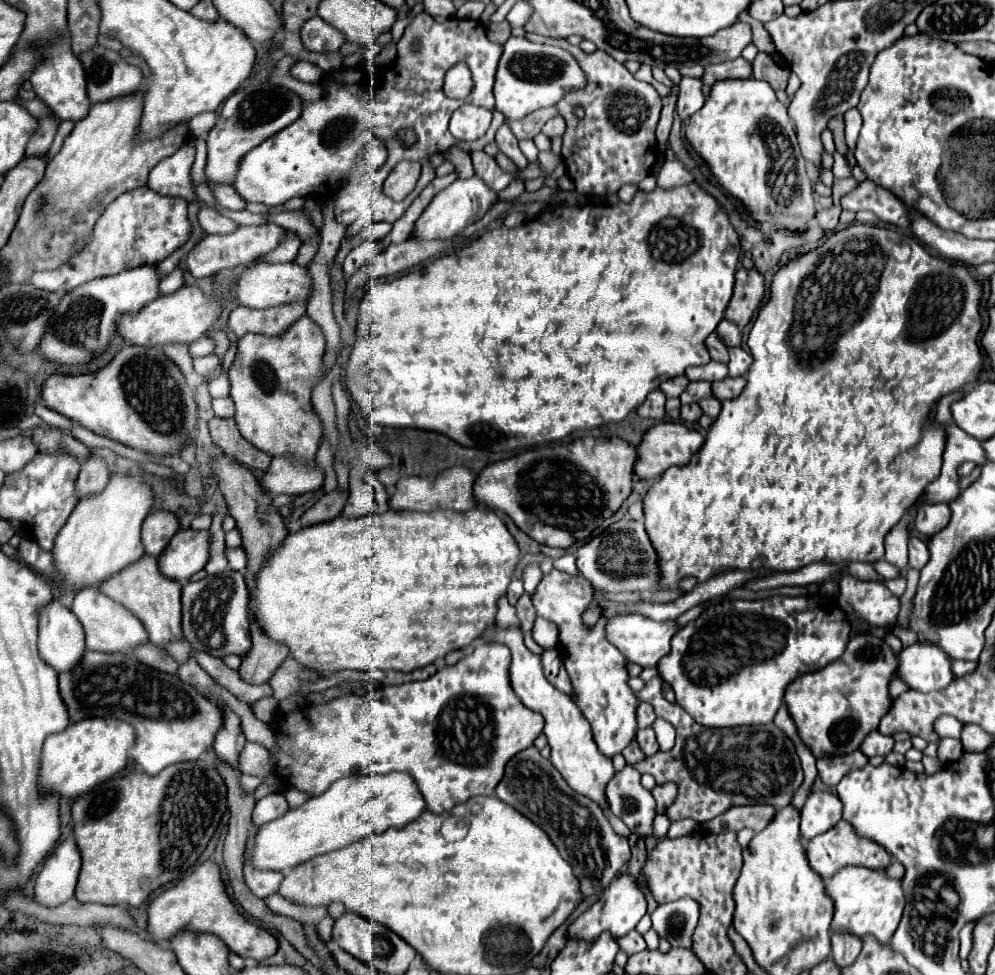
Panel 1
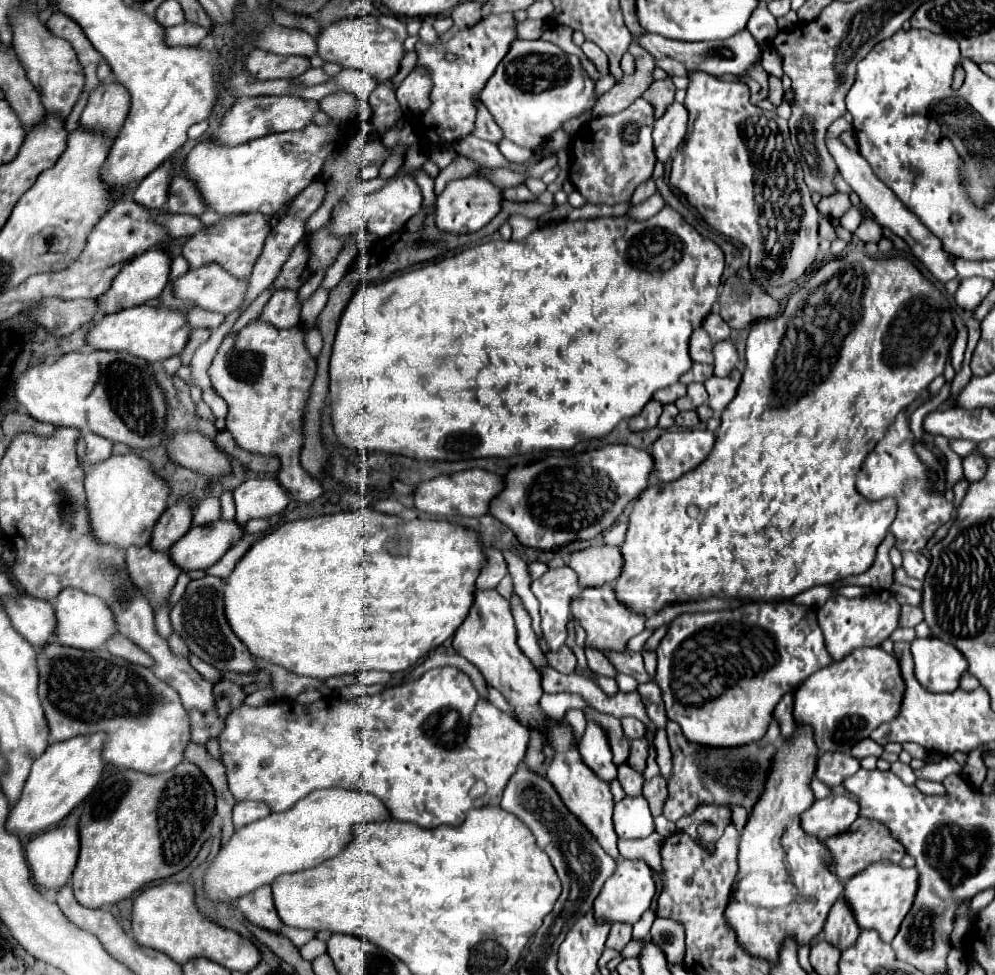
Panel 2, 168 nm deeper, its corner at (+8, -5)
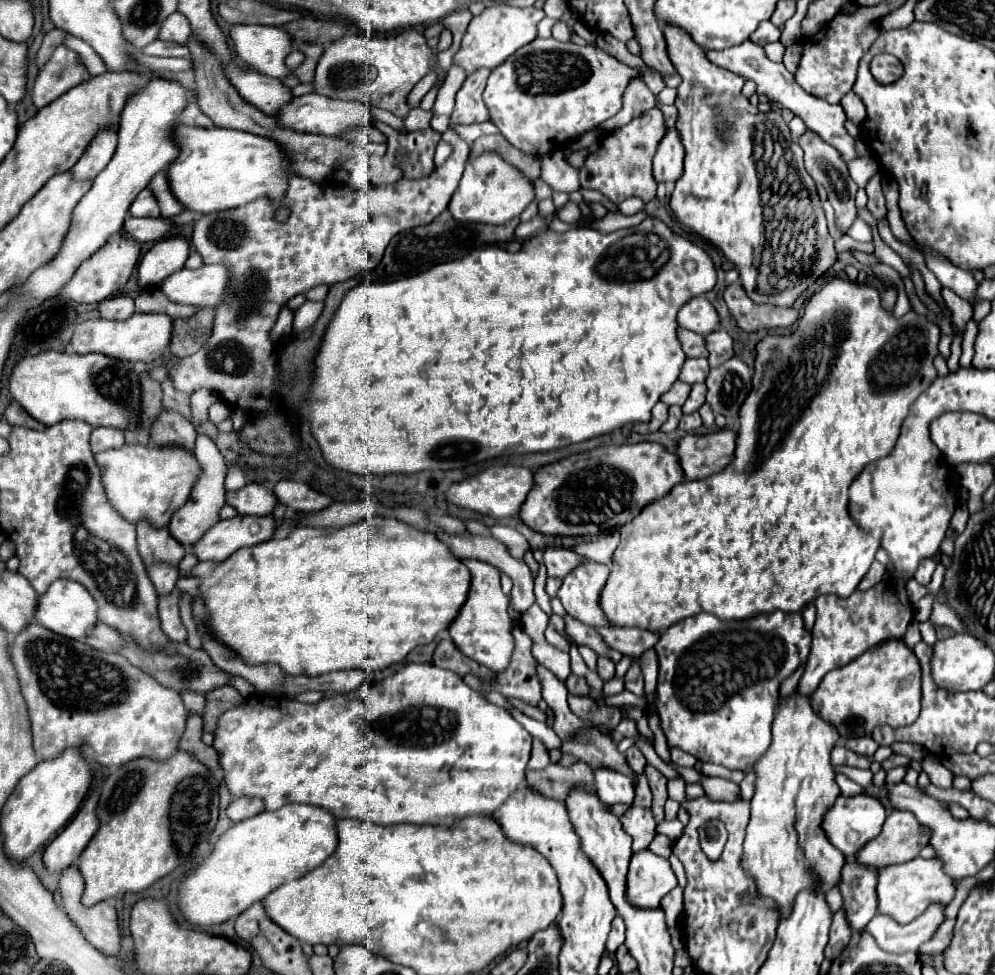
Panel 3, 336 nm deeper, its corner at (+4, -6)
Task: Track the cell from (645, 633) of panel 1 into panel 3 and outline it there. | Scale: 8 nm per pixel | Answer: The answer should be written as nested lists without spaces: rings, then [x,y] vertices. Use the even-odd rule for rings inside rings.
[[[585,562],[563,578],[559,600],[569,616],[591,628],[613,626],[601,608],[601,590],[607,584],[609,566]]]

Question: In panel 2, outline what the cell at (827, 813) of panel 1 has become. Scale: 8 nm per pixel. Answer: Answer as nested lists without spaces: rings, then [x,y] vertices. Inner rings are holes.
[[[831,795],[827,799],[819,799],[809,811],[805,811],[801,815],[801,825],[805,833],[819,839],[829,839],[833,835],[845,833],[859,817],[857,811],[859,807],[853,797]]]

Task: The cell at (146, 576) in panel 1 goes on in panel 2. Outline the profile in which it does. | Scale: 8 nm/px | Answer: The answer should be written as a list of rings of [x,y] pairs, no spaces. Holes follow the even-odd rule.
[[[129,547],[127,571],[139,591],[151,601],[153,607],[167,603],[181,569],[171,561],[167,551],[153,551],[145,547]]]

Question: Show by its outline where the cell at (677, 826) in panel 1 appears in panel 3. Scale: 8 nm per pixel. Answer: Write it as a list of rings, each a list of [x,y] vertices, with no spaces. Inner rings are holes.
[[[631,806],[623,816],[621,816],[621,824],[625,828],[625,832],[633,838],[633,850],[639,852],[643,848],[649,846],[649,842],[655,836],[655,820],[653,820],[653,812],[649,808],[637,808]]]

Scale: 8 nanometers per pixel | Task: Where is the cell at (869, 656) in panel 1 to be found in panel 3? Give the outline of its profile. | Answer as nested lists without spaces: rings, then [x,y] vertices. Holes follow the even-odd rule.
[[[887,640],[869,648],[849,664],[831,670],[811,694],[813,710],[829,722],[843,740],[871,736],[875,726],[909,726],[919,718],[921,668],[911,648],[901,640]]]

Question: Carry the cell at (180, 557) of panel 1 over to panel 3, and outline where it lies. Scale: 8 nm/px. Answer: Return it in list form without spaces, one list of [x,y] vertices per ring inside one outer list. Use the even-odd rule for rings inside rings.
[[[233,516],[231,520],[219,520],[213,524],[199,542],[191,546],[191,552],[203,562],[223,562],[239,548],[255,546],[269,540],[275,532],[273,516]]]

